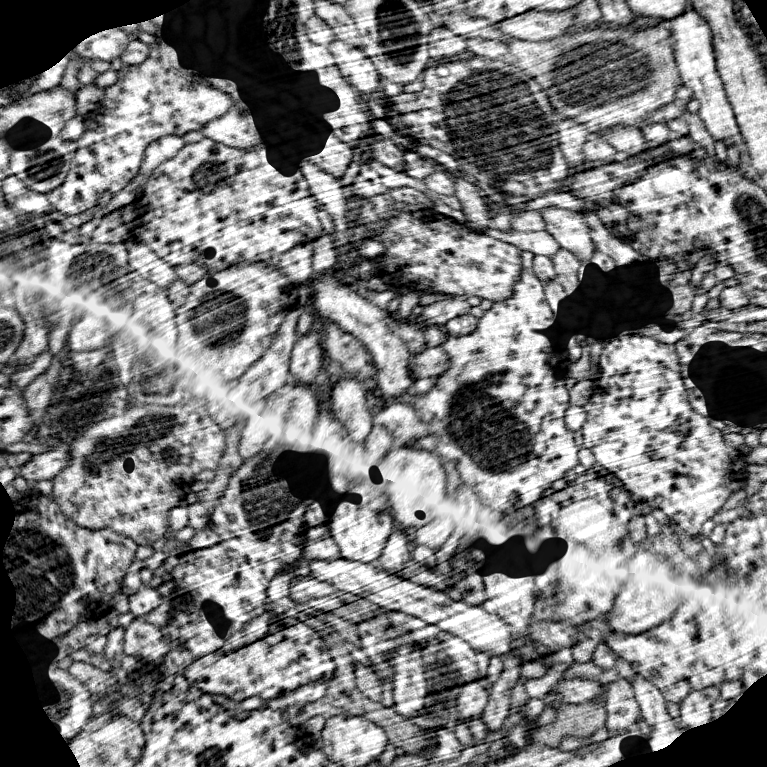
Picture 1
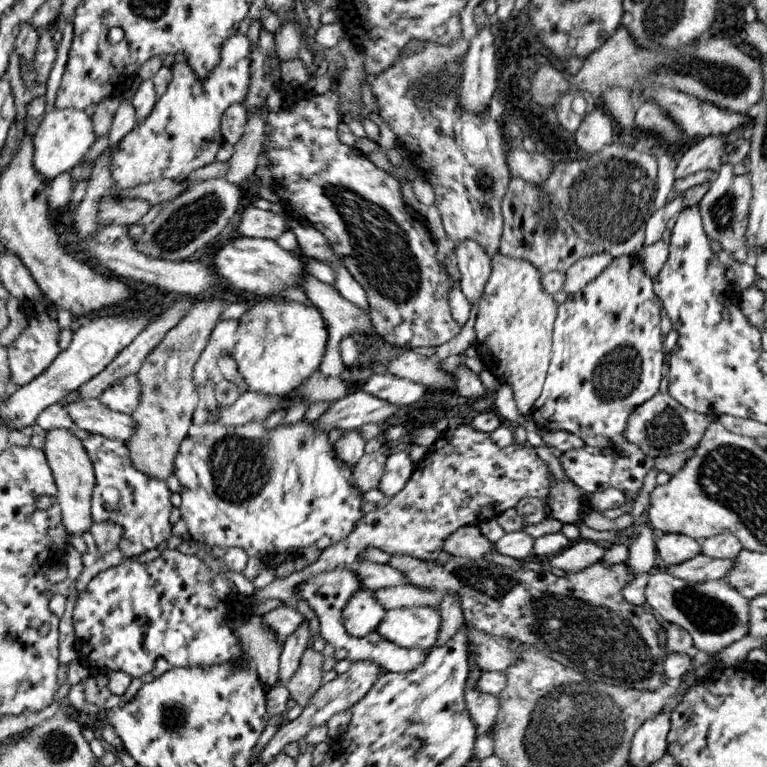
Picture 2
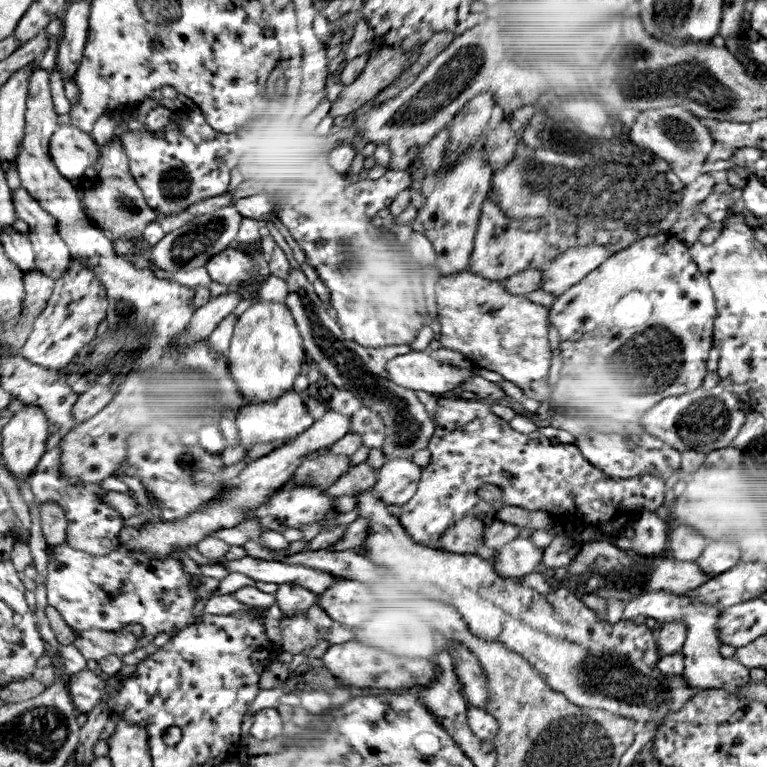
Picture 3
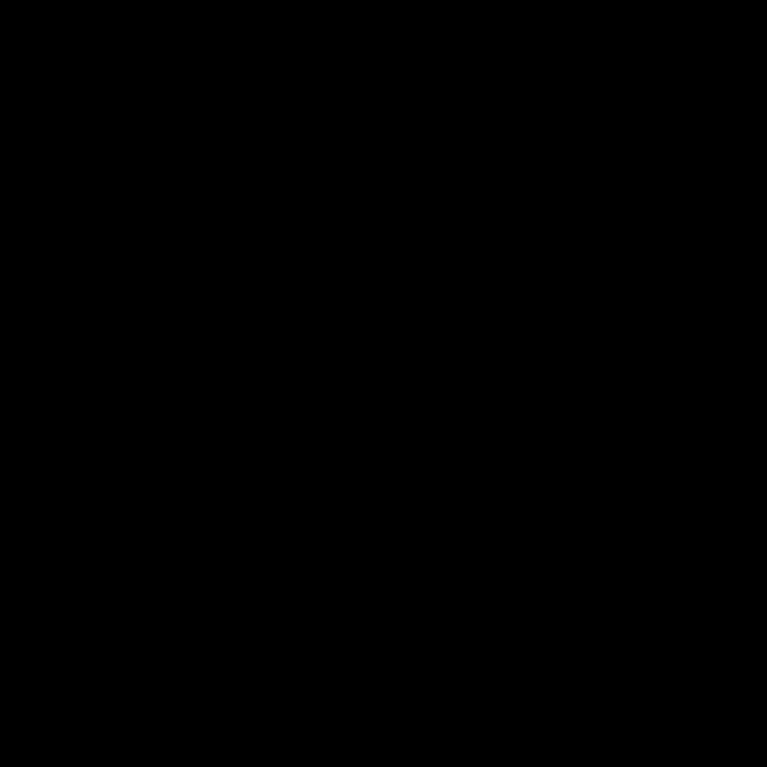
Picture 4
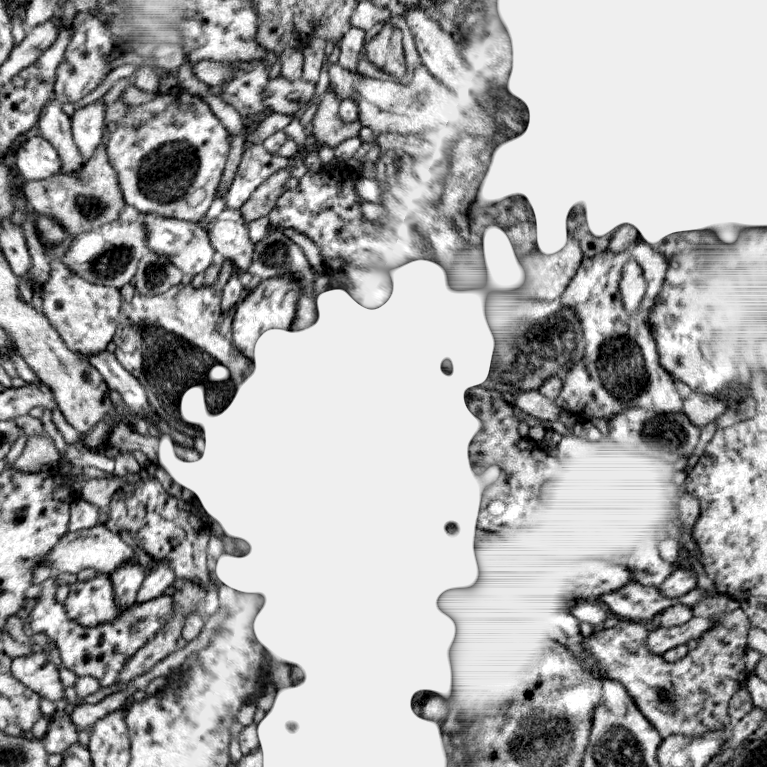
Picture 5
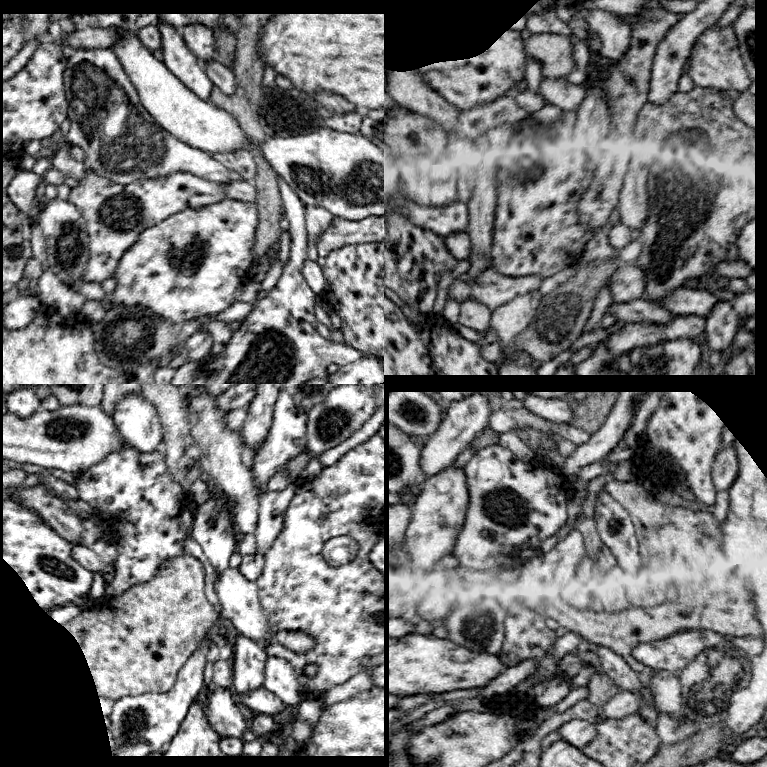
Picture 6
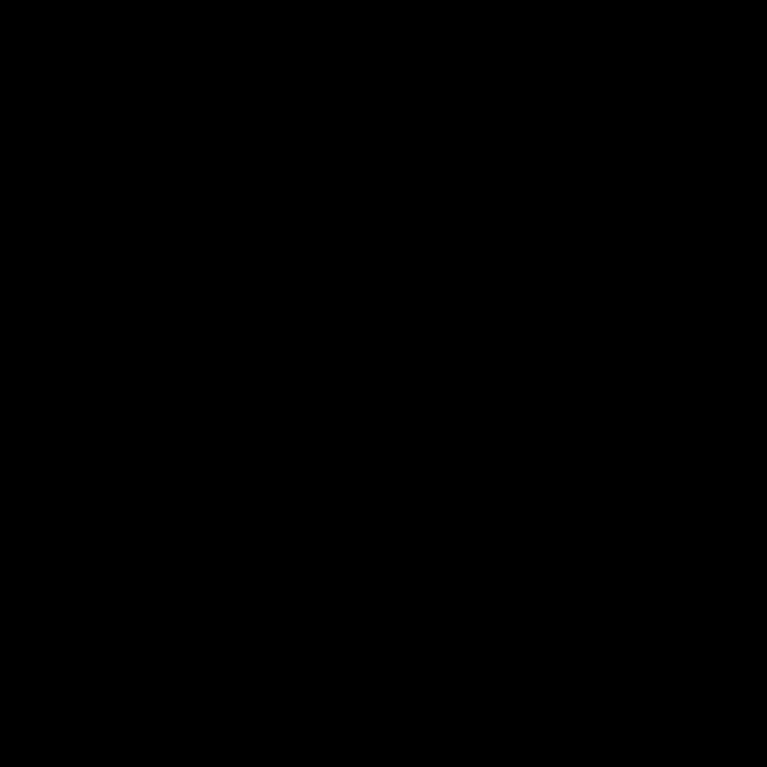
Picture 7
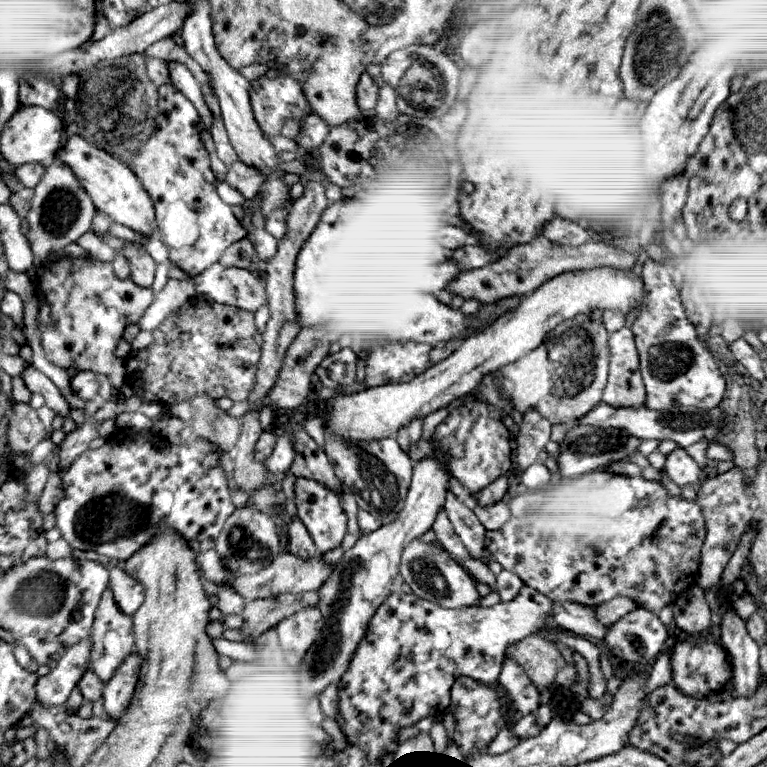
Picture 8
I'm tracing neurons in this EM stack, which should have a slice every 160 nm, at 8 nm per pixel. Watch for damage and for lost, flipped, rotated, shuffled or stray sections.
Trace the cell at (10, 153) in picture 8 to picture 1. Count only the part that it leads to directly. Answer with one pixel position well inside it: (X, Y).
(351, 740)

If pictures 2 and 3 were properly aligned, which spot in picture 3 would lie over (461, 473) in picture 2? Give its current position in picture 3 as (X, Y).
(476, 460)

